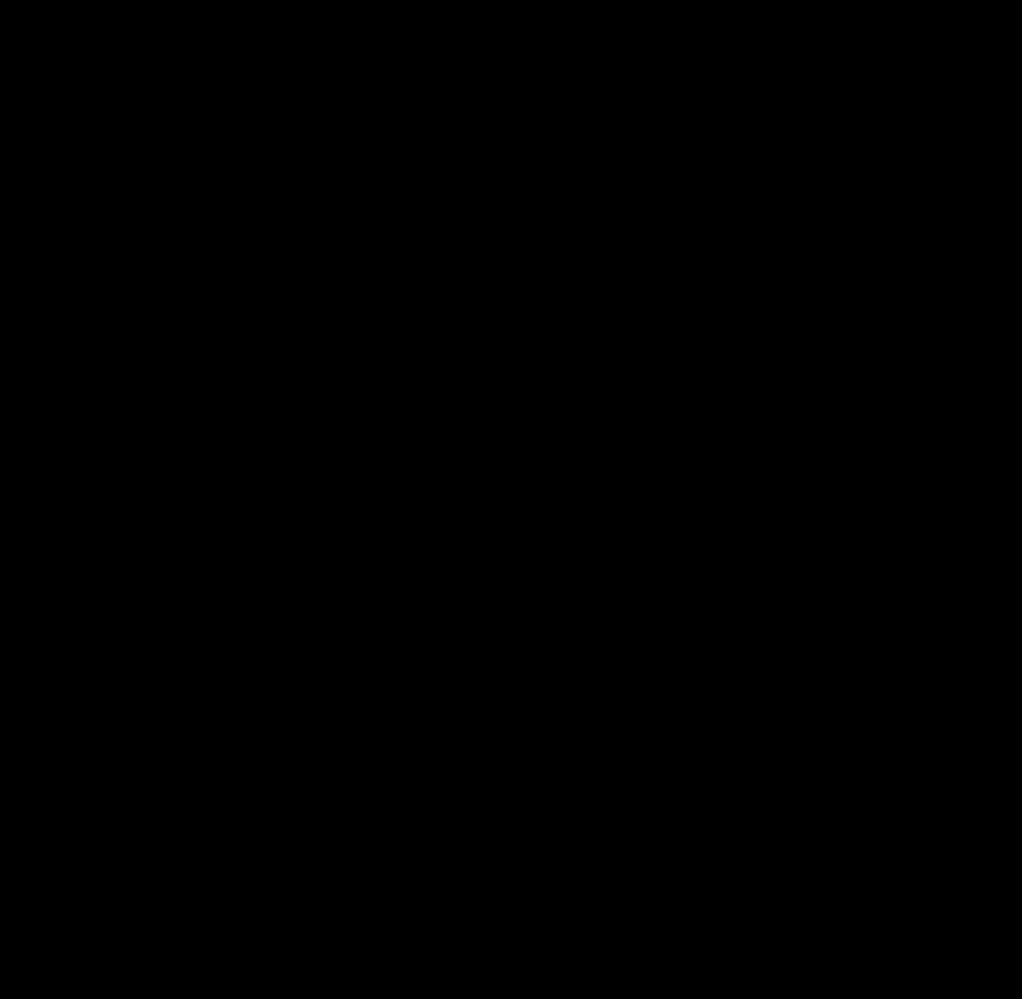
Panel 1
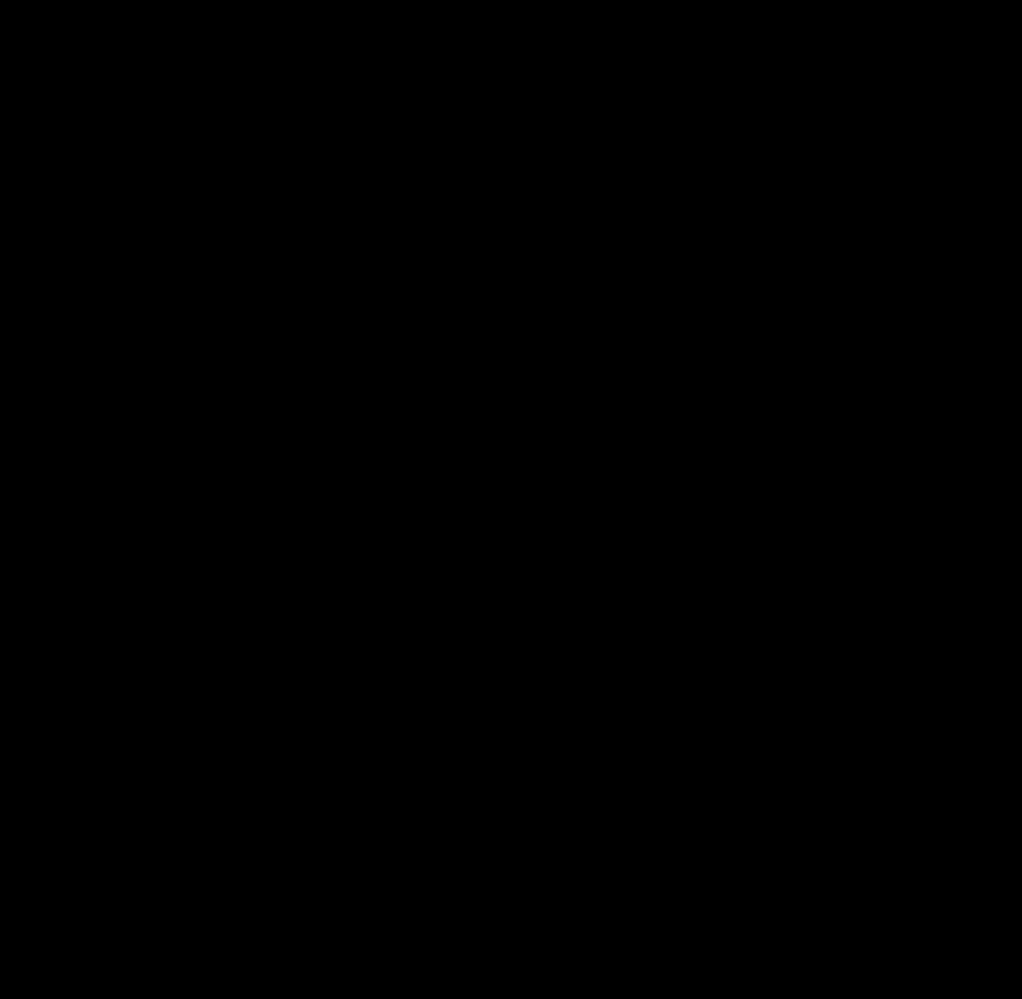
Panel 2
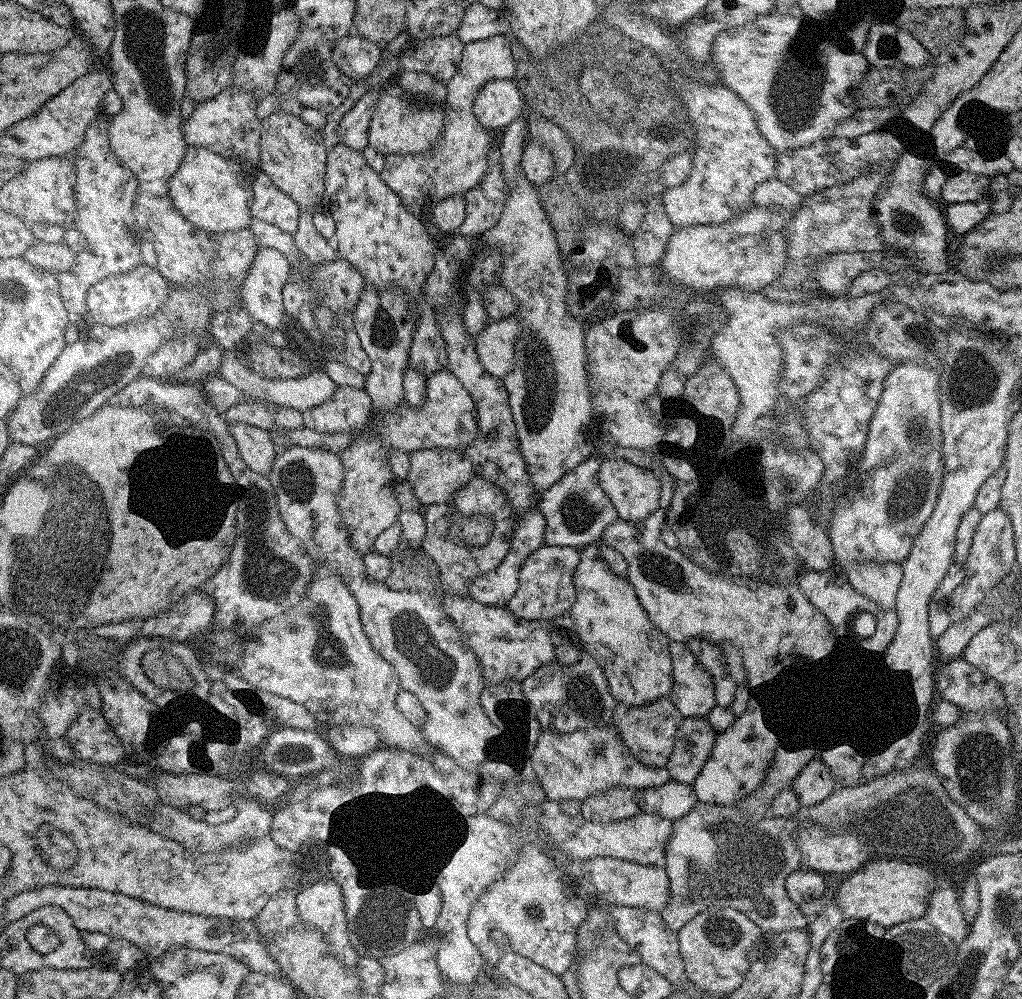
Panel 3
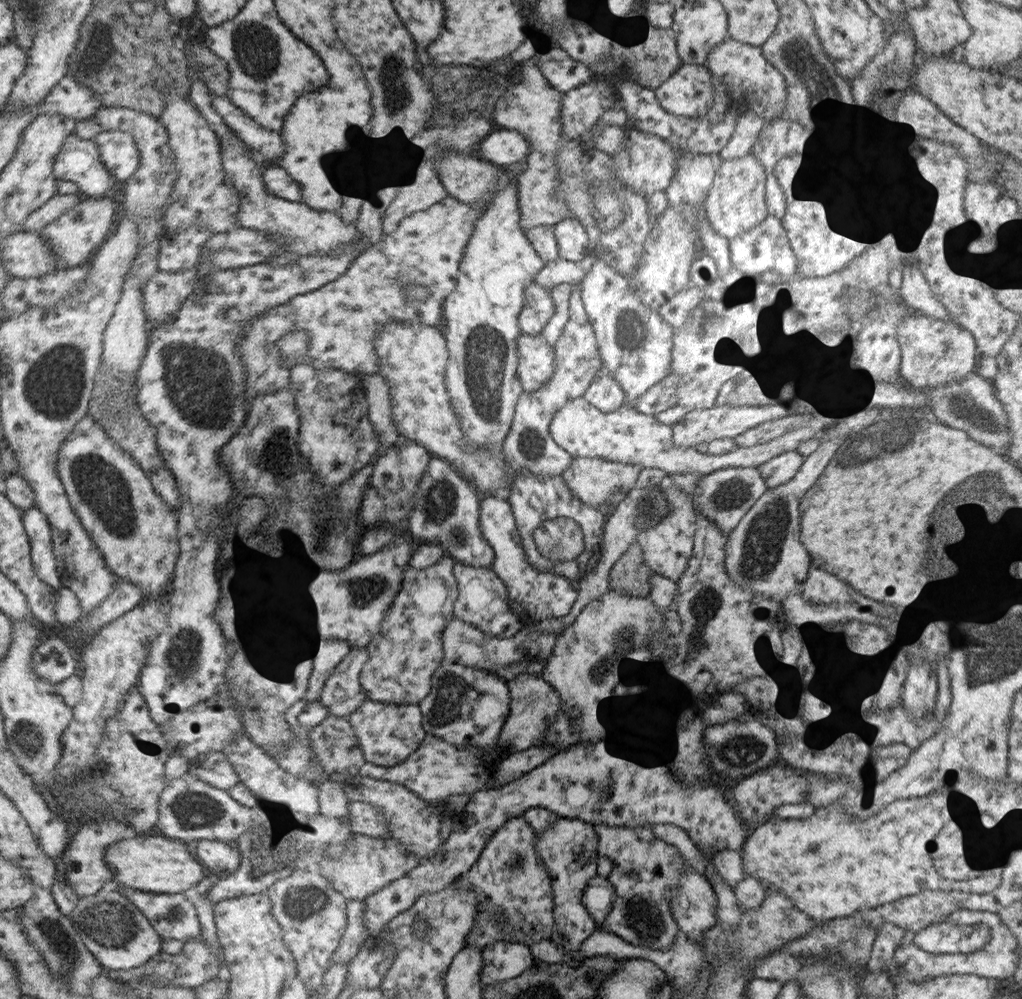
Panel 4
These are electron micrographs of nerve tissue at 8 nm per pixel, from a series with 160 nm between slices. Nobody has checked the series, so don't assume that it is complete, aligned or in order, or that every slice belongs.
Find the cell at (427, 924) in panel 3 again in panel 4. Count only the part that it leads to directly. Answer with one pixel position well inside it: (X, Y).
(596, 897)

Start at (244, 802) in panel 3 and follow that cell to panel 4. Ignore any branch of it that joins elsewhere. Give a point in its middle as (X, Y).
(991, 653)

